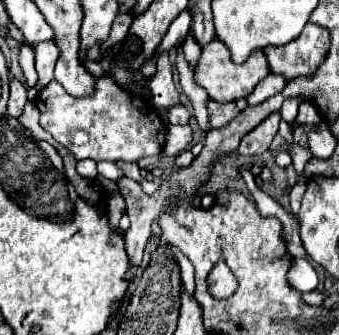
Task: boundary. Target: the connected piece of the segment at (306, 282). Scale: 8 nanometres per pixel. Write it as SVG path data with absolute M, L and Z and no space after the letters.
M294 259L294 267L290 269L290 273L292 273L292 279L290 279L292 287L298 287L298 291L302 291L302 293L314 291L320 283L318 273L306 259Z

